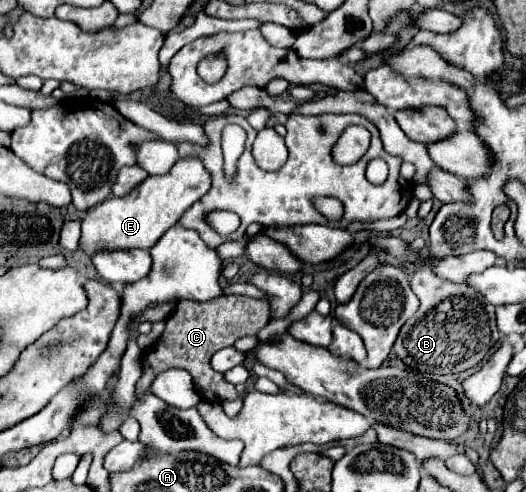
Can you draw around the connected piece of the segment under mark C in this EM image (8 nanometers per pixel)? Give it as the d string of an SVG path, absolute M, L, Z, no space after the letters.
M221 295L213 301L179 301L173 315L167 319L167 327L157 343L145 351L143 355L143 377L137 383L137 395L141 395L159 371L179 367L193 375L195 387L207 401L221 403L227 399L235 399L237 391L229 385L221 373L215 373L209 365L213 353L223 347L233 345L239 337L257 335L269 323L269 303L265 299L253 299L243 295Z

